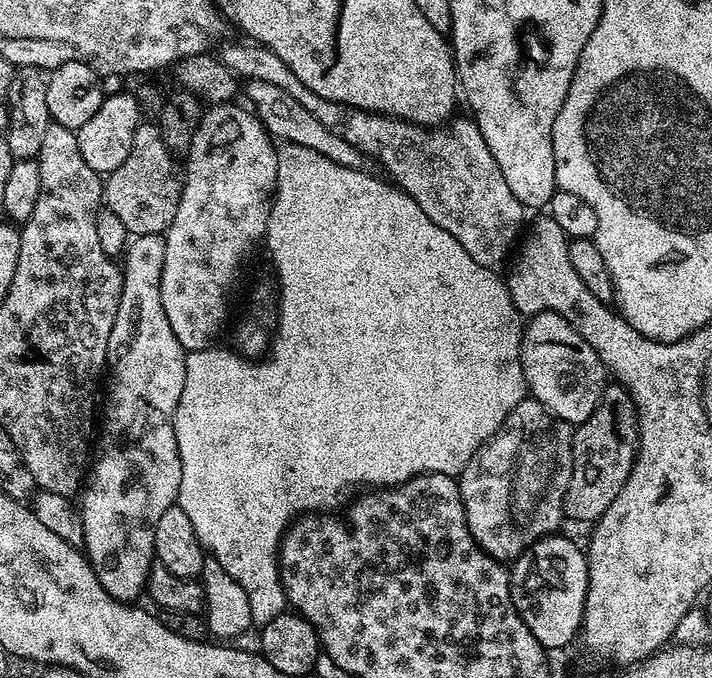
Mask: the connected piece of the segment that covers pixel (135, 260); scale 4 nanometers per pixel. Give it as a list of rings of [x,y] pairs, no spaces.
[[[146,234],[129,239],[122,256],[124,281],[118,314],[114,318],[114,330],[110,330],[108,343],[108,401],[105,404],[103,401],[102,419],[98,424],[98,448],[100,444],[104,453],[91,461],[78,500],[84,523],[82,548],[86,559],[106,594],[125,602],[135,601],[135,596],[145,591],[148,573],[154,563],[154,526],[158,518],[162,518],[162,514],[177,503],[182,482],[182,462],[178,454],[174,420],[178,398],[182,398],[182,382],[186,378],[186,353],[178,338],[174,338],[174,330],[170,330],[166,310],[162,310],[160,279],[163,261],[163,235]]]

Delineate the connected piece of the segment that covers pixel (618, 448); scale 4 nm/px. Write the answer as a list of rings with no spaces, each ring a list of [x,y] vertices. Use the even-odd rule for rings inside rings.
[[[605,383],[599,406],[586,422],[575,425],[574,436],[577,441],[592,440],[592,456],[577,455],[573,459],[564,515],[569,521],[595,522],[608,509],[612,497],[622,490],[626,478],[630,478],[632,463],[636,460],[640,427],[636,421],[636,407],[623,384]]]

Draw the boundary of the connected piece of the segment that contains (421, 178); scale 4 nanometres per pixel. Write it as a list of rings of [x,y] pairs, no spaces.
[[[255,42],[243,43],[232,44],[222,53],[224,64],[233,74],[245,81],[261,80],[280,86],[282,90],[286,90],[287,94],[296,98],[302,106],[310,110],[323,126],[332,130],[334,134],[338,134],[339,138],[344,138],[350,146],[356,147],[365,157],[376,156],[377,162],[389,172],[387,175],[391,177],[396,187],[403,188],[407,196],[414,198],[414,202],[418,202],[418,206],[424,211],[426,218],[430,218],[430,222],[442,226],[442,230],[446,230],[446,234],[454,237],[478,266],[495,269],[500,266],[498,264],[507,256],[508,252],[510,251],[510,254],[513,251],[525,227],[526,209],[524,204],[518,202],[518,198],[511,193],[510,186],[507,185],[506,178],[502,175],[502,170],[498,169],[498,164],[494,161],[494,156],[490,152],[485,138],[482,137],[482,132],[478,130],[476,122],[471,117],[458,118],[456,116],[449,119],[446,126],[428,127],[407,120],[399,120],[394,116],[381,116],[378,112],[364,112],[360,108],[350,110],[347,104],[330,102],[330,98],[322,98],[318,94],[314,94],[314,90],[310,90],[310,86],[304,86],[298,78],[298,74],[294,74],[294,70],[290,70],[286,66],[286,62],[282,62],[282,58],[278,58],[278,54],[274,54],[268,48]]]

